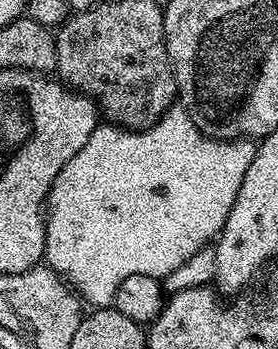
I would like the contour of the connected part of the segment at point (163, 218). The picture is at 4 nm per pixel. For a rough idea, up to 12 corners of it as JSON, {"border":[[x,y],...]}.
{"border":[[96,126],[45,207],[91,308],[218,239],[255,148]]}

